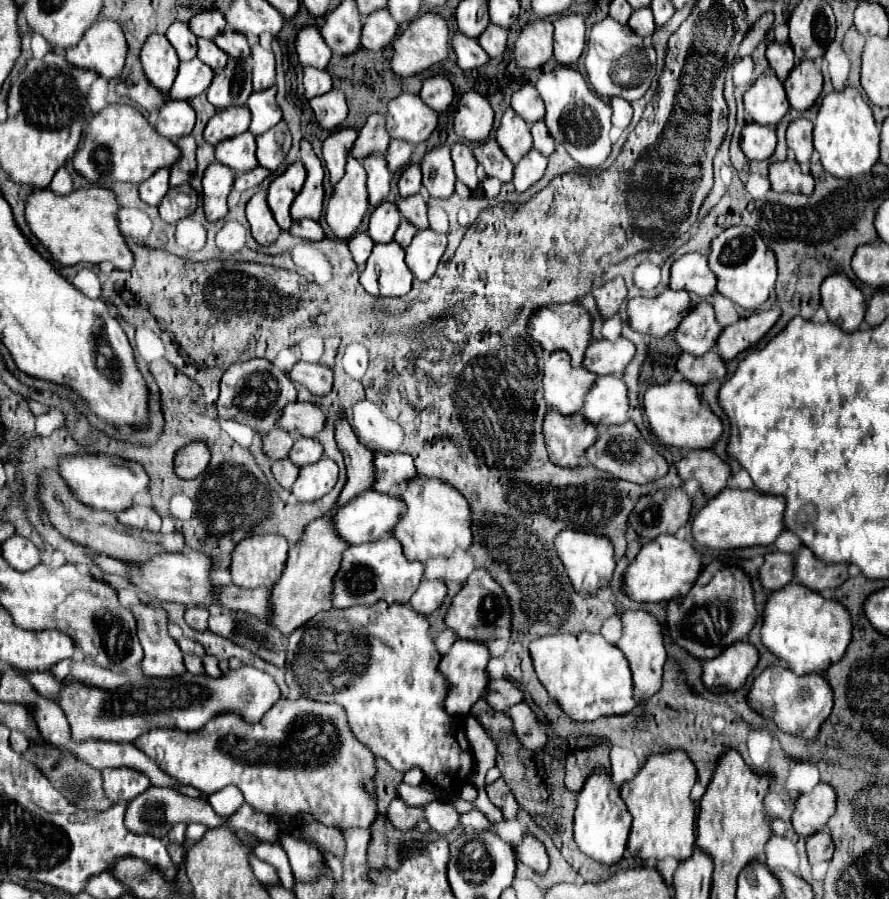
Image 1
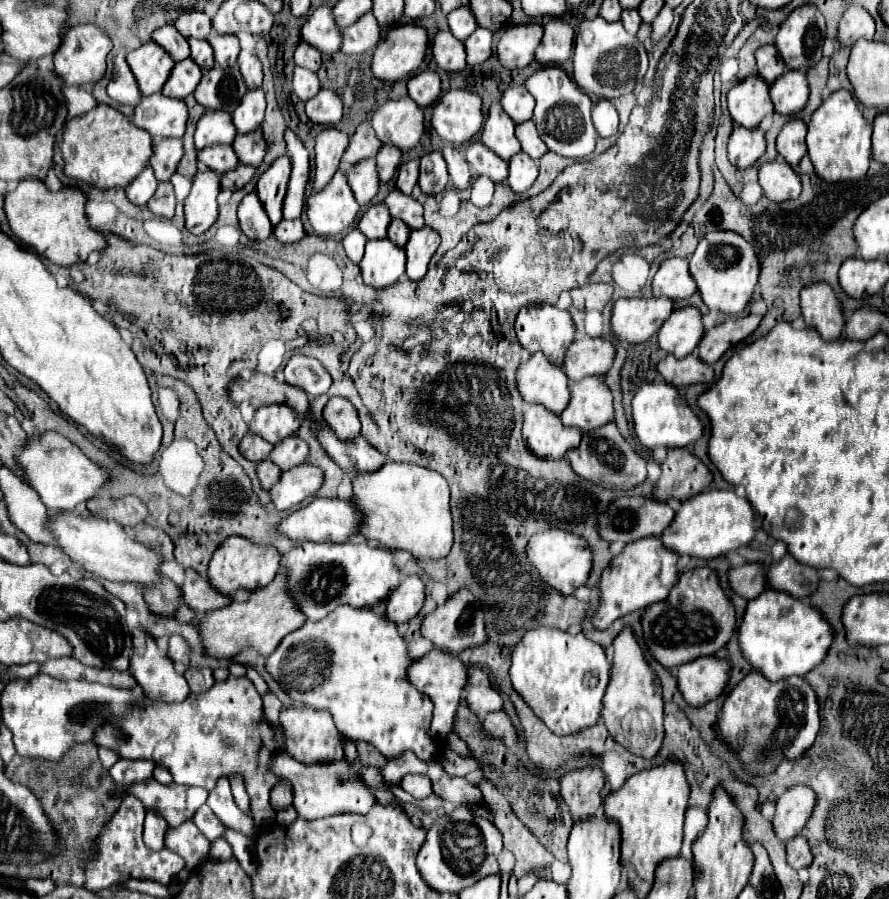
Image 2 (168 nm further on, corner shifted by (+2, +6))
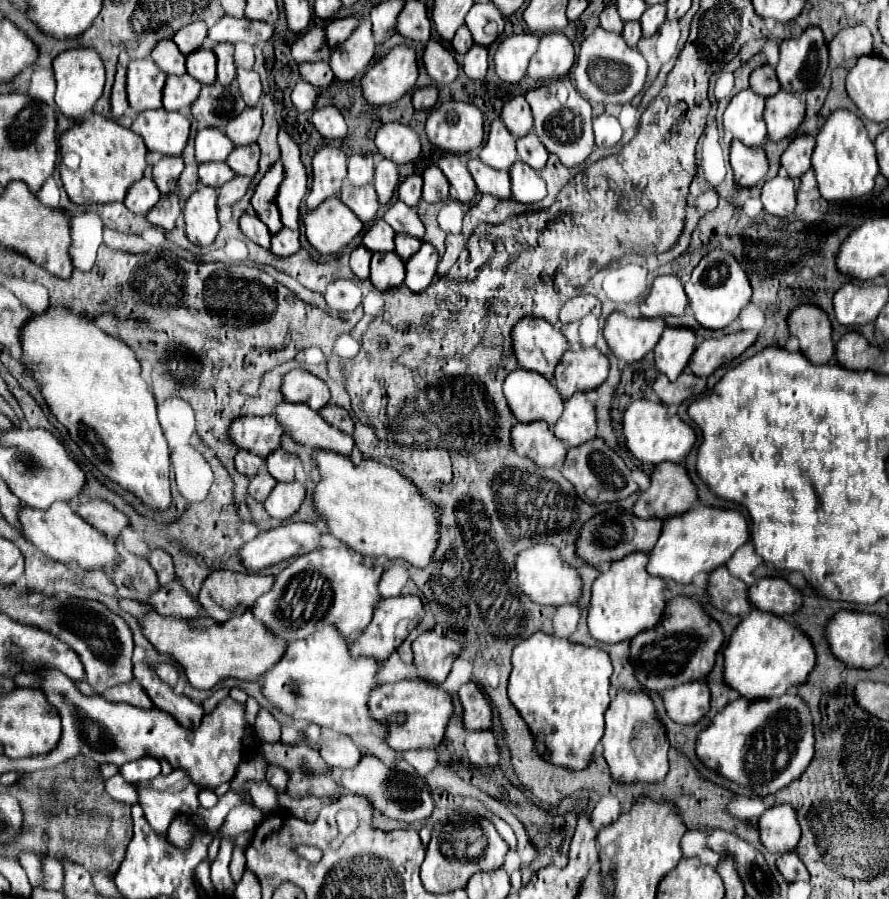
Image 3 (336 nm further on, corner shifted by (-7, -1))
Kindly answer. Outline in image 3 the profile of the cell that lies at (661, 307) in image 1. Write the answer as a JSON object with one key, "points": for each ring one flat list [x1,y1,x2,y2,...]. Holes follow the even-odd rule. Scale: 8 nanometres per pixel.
{"points":[[612,313,604,325,604,337,618,359,634,363,656,347,664,327,666,323,662,317,646,319]]}

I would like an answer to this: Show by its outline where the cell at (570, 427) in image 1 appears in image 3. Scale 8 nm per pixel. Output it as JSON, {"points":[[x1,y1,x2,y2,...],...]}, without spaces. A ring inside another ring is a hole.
{"points":[[546,421,516,423,512,431,514,449,520,457,532,459,538,467,562,467,566,457,566,443,554,437]]}

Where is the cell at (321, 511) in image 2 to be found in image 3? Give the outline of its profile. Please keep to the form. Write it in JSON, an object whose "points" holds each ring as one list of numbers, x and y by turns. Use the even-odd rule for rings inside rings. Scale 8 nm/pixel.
{"points":[[322,521,286,523,248,541,240,551,240,557,248,569,260,571,264,567,276,565,278,561,318,549,320,537,324,533,326,525]]}

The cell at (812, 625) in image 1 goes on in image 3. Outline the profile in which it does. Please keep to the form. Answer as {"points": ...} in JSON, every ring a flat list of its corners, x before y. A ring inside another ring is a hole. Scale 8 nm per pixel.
{"points":[[752,609,732,633,724,649,724,681,748,699,780,697,790,687,804,685,816,665,810,637,790,617]]}

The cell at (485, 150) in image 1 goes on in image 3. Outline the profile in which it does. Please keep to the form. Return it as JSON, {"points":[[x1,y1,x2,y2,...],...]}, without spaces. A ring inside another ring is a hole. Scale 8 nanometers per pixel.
{"points":[[470,159,468,169,476,181,476,187,482,193,492,193,498,199,510,197,510,175,508,171,498,171,484,165,480,159]]}

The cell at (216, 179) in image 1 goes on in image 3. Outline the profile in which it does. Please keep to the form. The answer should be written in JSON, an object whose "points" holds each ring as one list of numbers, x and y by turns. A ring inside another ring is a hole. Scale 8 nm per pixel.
{"points":[[208,185,198,187,188,197,184,207,184,219,186,219,186,237,190,243,208,247,216,239,220,231,216,201,218,191]]}

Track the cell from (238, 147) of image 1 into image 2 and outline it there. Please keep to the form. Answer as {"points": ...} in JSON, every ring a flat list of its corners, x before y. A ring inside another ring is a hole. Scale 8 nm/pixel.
{"points":[[209,146,205,150,199,150,197,160,201,164,205,164,209,170,213,170,217,176,237,168,237,164,239,164,231,146]]}

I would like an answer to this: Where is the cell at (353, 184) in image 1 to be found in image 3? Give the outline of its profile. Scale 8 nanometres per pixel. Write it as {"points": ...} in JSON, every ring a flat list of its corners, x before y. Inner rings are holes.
{"points":[[330,197,304,217,306,239,322,253,336,253,346,247,360,231,362,221,340,201]]}

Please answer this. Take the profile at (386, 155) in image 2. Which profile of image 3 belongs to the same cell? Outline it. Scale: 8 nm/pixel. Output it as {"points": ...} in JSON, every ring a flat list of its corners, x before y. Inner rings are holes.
{"points":[[380,159,376,163,376,175,374,175,374,189,378,193,378,201,384,205,394,197,394,191,398,187,398,165,388,159]]}

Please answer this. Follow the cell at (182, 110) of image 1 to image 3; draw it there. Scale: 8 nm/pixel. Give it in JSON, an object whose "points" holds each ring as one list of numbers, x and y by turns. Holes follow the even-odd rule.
{"points":[[148,109,138,113,132,123,132,131,144,137,148,151,160,151,164,155,182,155,188,143,190,119,186,119,178,111]]}

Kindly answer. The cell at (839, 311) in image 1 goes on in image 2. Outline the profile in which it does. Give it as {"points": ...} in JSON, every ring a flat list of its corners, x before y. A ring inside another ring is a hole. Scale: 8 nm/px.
{"points":[[817,282,801,290,801,316,807,328,819,332,823,340,837,340,843,336,845,318,839,300,831,286]]}

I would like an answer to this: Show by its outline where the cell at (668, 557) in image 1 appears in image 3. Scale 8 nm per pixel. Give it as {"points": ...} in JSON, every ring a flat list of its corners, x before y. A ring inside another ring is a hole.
{"points":[[632,553,610,567,592,585,592,603,588,609,588,631,600,643,620,643,650,629,662,619,666,609,666,581,646,571,648,555]]}

